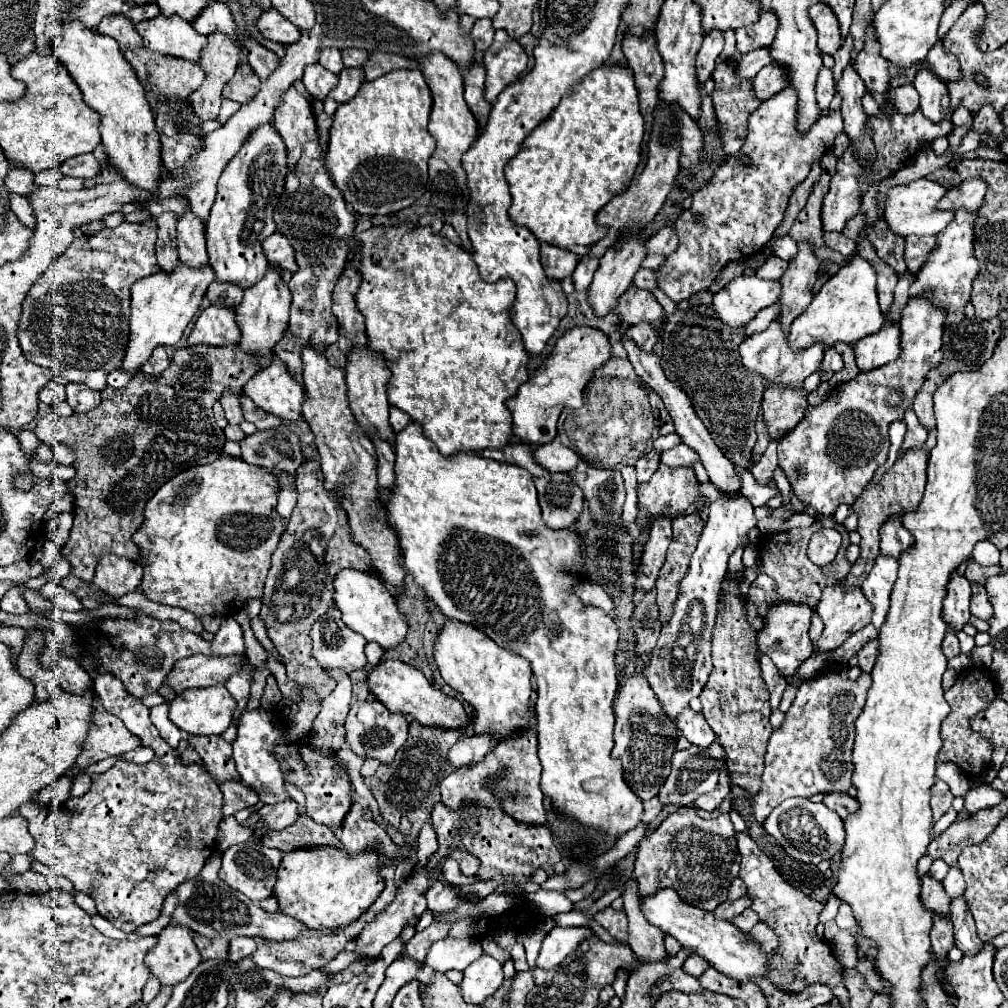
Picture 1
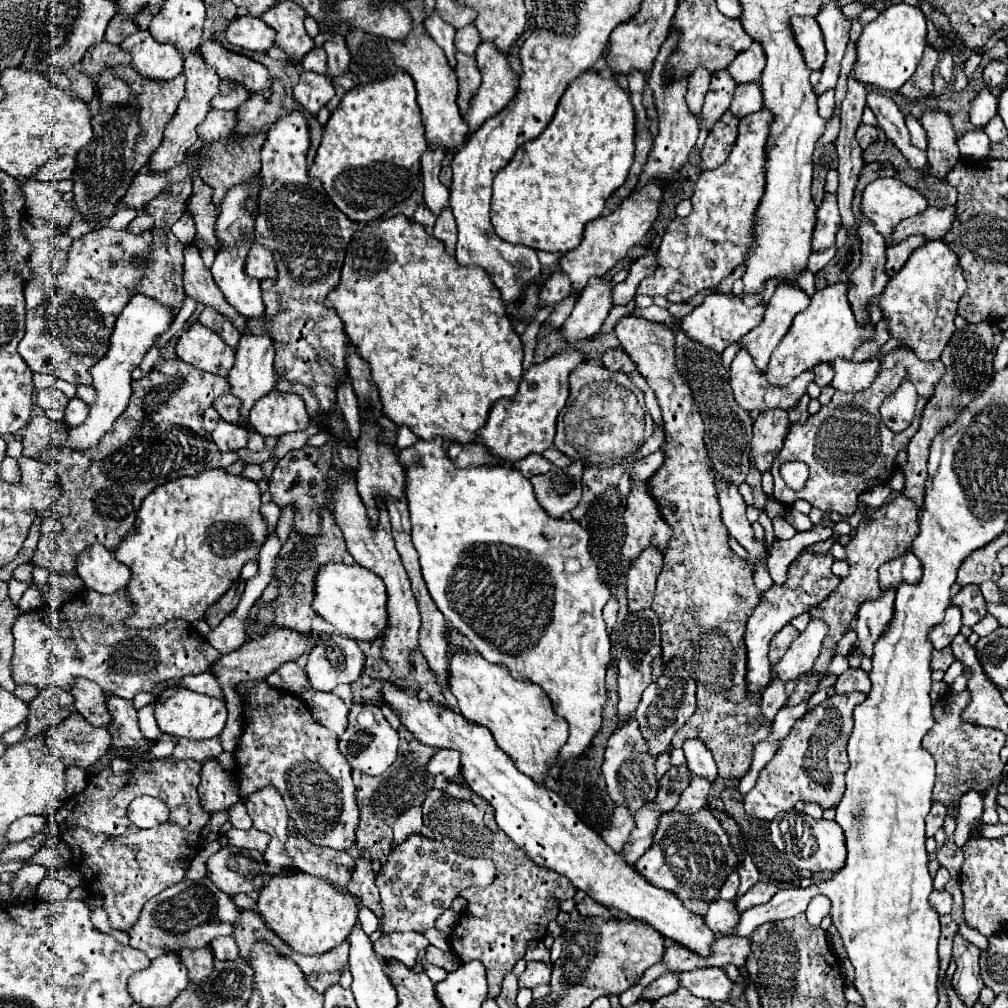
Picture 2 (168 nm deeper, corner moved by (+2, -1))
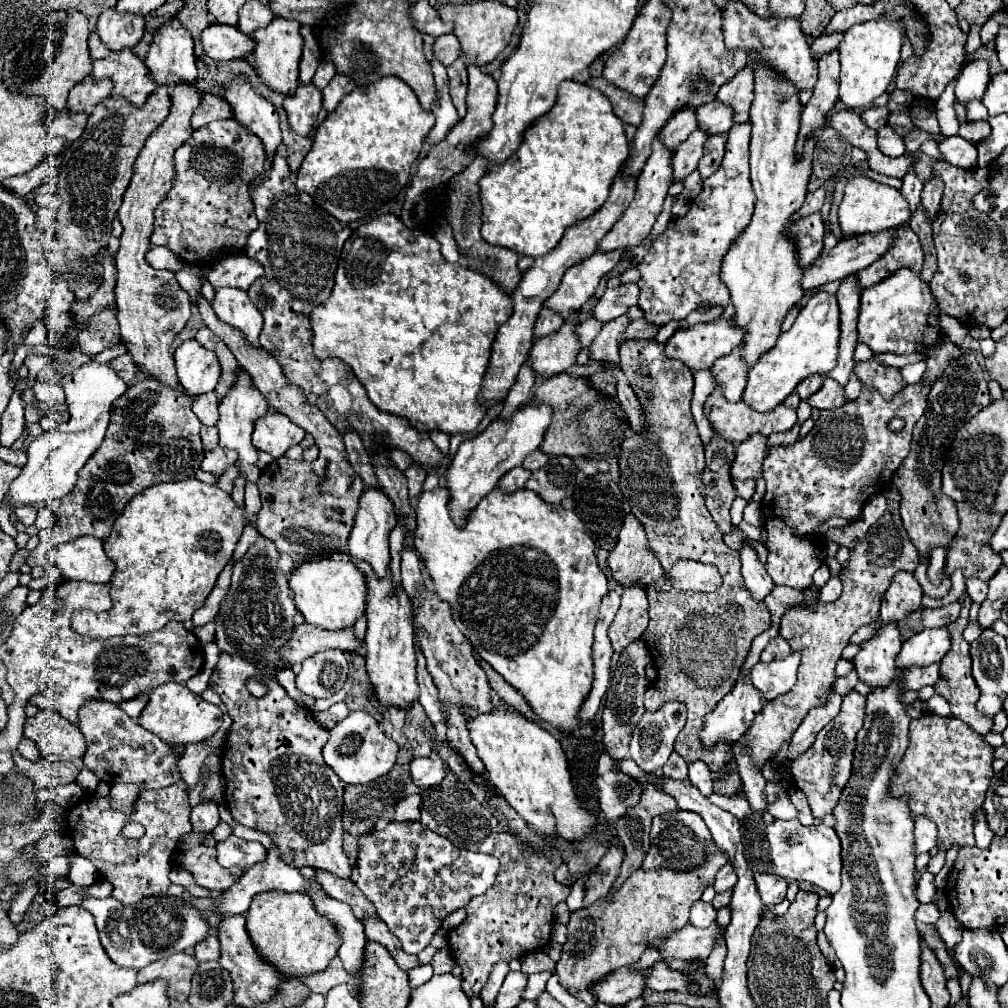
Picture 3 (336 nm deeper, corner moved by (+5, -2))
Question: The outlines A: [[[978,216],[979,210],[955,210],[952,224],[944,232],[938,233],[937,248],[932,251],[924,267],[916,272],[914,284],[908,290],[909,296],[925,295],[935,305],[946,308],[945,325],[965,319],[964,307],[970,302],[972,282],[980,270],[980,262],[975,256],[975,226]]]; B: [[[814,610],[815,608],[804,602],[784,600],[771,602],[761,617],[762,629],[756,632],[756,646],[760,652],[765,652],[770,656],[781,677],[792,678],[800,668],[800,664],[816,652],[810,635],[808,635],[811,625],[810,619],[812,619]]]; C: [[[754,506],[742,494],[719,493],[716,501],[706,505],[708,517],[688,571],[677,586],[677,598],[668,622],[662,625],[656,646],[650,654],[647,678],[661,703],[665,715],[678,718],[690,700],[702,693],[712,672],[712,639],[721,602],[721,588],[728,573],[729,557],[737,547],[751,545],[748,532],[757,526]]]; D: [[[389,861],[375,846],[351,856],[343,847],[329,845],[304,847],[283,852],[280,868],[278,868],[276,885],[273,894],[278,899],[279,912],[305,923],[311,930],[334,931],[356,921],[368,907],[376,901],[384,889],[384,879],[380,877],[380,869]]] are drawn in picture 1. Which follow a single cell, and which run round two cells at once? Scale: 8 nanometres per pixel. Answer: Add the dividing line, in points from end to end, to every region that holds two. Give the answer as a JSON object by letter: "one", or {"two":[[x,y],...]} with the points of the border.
{"A":"one","B":"one","C":"one","D":"one"}

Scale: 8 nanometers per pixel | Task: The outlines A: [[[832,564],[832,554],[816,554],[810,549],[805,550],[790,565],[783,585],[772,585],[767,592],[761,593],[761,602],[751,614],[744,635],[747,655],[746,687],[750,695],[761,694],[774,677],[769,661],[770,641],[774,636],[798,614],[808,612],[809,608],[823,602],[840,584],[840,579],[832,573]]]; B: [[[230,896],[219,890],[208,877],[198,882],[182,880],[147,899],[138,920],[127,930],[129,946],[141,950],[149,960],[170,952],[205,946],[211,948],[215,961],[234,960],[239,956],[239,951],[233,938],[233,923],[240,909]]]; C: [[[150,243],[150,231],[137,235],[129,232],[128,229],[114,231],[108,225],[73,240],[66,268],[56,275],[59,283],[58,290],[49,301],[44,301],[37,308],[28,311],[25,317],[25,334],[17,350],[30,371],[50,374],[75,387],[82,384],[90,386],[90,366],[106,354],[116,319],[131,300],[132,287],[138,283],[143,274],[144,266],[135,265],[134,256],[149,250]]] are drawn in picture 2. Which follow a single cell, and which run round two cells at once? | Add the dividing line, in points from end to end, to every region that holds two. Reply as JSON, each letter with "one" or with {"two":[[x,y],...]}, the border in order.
{"A":"one","B":{"two":[[232,936],[217,936],[209,945]]},"C":"one"}

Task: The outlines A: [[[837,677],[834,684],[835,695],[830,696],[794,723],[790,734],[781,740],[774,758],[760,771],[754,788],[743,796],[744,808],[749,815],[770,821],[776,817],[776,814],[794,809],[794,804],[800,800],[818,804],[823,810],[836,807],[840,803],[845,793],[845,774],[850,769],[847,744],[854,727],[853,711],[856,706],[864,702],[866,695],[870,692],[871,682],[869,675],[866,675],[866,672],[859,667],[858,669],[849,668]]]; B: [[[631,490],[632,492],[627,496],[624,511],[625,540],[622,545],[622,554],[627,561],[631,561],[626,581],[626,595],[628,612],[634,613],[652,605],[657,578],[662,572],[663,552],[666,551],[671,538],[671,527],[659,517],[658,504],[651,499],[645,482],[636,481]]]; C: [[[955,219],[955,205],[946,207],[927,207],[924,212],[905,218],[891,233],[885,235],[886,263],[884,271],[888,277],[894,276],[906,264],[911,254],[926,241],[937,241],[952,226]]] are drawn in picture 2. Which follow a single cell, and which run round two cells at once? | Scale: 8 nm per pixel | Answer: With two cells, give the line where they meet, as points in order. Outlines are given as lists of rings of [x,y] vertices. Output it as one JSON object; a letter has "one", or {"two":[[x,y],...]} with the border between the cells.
{"A":{"two":[[866,694],[855,690],[835,695]]},"B":{"two":[[662,552],[650,545],[631,561]]},"C":{"two":[[927,240],[922,236],[909,236],[897,244],[887,247]]}}

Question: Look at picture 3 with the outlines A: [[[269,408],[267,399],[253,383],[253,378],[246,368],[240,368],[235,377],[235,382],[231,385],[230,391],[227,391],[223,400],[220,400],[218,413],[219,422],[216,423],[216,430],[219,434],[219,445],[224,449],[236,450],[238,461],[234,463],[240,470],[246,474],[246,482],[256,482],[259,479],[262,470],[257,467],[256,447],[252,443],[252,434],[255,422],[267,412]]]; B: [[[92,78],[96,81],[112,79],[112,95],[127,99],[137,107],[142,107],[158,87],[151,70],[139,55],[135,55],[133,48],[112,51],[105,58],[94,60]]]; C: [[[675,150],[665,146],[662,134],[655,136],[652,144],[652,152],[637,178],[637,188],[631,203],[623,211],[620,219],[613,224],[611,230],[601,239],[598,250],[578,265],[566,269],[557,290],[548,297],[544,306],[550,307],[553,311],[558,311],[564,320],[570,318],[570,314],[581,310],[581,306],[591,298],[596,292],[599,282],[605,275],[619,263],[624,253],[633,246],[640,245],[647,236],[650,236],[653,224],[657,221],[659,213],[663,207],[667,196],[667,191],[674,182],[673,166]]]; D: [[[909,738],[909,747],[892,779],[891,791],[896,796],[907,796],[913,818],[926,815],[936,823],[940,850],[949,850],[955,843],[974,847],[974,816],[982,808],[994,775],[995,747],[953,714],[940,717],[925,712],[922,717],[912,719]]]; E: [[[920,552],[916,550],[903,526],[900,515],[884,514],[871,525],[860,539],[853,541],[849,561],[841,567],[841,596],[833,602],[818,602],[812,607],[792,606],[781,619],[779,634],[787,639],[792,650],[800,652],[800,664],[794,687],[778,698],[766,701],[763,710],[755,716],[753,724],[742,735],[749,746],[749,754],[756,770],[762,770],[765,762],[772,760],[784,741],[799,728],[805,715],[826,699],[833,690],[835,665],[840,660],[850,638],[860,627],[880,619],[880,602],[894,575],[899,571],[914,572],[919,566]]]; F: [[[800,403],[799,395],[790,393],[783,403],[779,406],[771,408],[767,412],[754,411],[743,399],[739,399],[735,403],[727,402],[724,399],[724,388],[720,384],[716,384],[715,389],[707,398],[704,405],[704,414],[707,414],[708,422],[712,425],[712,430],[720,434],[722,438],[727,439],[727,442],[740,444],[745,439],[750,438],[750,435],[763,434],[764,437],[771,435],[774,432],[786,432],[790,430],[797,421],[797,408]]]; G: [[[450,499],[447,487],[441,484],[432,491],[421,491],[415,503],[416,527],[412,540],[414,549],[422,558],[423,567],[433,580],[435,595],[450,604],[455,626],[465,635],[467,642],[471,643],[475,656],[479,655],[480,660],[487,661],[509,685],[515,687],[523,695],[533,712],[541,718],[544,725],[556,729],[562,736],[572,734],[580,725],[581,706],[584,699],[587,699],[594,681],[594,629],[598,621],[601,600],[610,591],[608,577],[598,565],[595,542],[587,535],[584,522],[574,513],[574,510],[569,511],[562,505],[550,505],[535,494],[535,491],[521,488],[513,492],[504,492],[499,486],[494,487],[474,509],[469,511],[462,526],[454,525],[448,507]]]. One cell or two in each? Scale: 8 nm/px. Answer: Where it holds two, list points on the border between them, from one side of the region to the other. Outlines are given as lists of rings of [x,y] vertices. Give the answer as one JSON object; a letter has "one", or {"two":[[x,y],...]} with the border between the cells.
{"A":"one","B":"one","C":{"two":[[598,250],[612,250],[621,247],[627,250]]},"D":"one","E":"one","F":"one","G":"one"}

